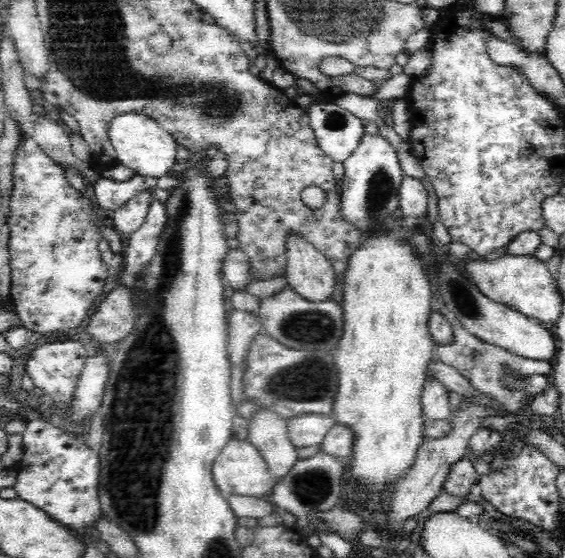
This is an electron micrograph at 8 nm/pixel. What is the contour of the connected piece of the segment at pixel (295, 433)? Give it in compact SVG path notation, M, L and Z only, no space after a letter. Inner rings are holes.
M301 414L288 419L288 437L295 448L320 445L335 425L332 415Z

